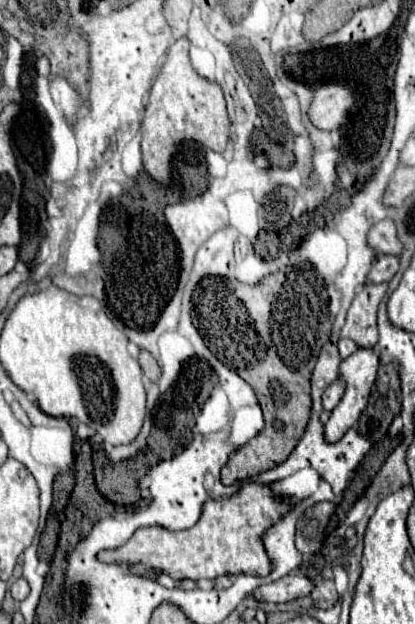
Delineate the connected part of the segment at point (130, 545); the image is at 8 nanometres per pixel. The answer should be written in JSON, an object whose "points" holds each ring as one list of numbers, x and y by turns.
{"points":[[243,483,229,499,209,499,203,503,199,521,185,531,167,531,163,527,141,527,119,549,101,551,97,559,101,563,145,563,151,569,171,575,173,579,217,579,225,573,249,573,265,577,271,571,271,563,261,543,261,535,277,519,281,519,291,505,283,503,269,493,267,485]]}

